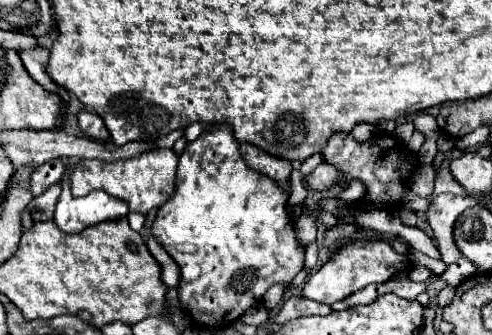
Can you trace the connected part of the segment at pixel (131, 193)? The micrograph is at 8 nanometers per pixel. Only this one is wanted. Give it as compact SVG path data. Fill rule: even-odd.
M154 148L154 150L142 152L140 156L128 158L128 160L114 160L114 162L82 160L72 172L72 194L86 196L92 190L104 190L106 194L126 202L130 212L148 214L150 210L156 210L164 202L168 202L170 196L174 196L176 162L178 162L176 152L168 150L168 148L164 148L164 150Z

